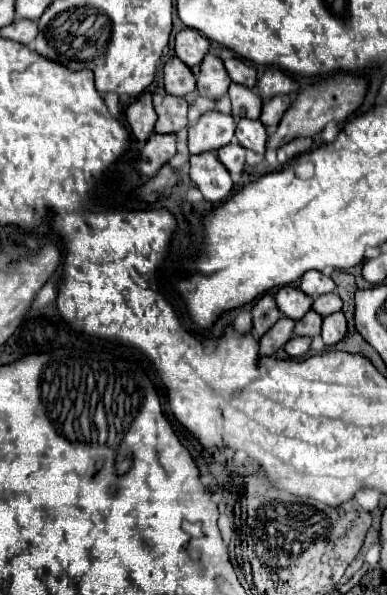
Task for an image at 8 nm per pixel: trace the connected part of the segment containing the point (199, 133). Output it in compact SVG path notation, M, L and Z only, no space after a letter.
M218 111L204 113L196 125L188 127L188 147L190 153L218 151L220 147L232 143L234 139L234 117Z

